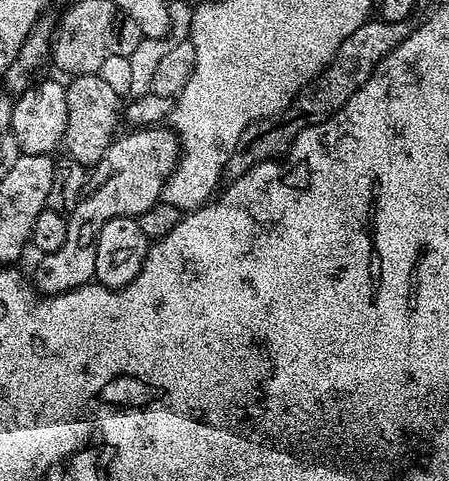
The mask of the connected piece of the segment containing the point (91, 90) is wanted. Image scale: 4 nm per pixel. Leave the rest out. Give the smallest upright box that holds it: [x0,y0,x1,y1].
[63,74,122,166]

